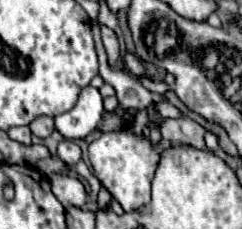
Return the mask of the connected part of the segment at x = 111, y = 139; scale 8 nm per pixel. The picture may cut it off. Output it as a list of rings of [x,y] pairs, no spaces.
[[[122,129],[114,133],[102,133],[96,141],[88,145],[88,155],[94,167],[94,175],[110,191],[110,195],[124,207],[124,211],[138,211],[150,201],[150,183],[156,165],[160,153],[168,147],[170,147],[168,141],[160,141],[158,147],[152,147],[152,143],[146,137],[138,137],[128,129]]]

